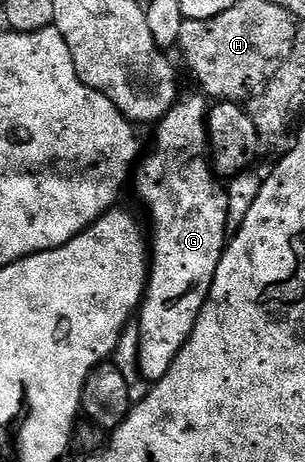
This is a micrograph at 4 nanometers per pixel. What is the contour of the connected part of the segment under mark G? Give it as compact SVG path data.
M185 93L172 107L172 111L165 118L160 119L155 127L155 130L157 129L156 147L153 148L152 155L144 163L142 163L143 161L139 163L134 174L136 194L144 201L144 206L148 209L149 216L152 217L148 285L138 311L141 332L140 374L151 384L162 380L162 376L166 376L166 372L170 372L170 364L174 364L178 352L182 352L186 340L194 332L194 324L202 312L204 301L208 298L216 269L222 260L225 245L230 238L228 191L218 181L217 175L210 165L207 124L210 106L203 93L195 93Z

